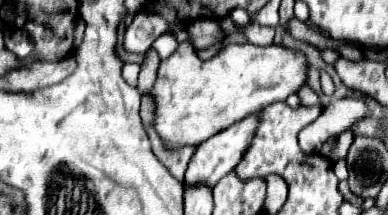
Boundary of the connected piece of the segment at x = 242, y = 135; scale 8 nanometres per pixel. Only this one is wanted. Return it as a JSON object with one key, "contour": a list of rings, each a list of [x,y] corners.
{"contour":[[[257,114],[239,120],[239,124],[233,124],[231,128],[225,128],[223,132],[217,132],[215,136],[211,136],[211,140],[205,140],[203,144],[199,144],[191,162],[189,162],[189,168],[185,172],[185,186],[215,188],[215,184],[225,174],[229,174],[235,168],[235,164],[239,164],[243,152],[251,144],[251,136],[255,134],[255,126],[257,126]]]}

